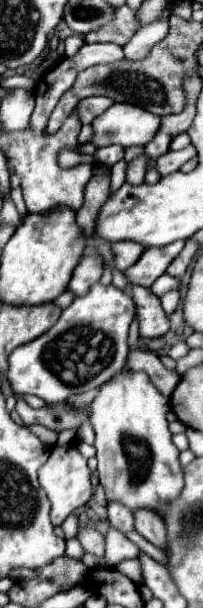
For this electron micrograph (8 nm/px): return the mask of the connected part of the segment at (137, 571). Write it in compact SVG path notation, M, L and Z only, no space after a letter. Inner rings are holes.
M139 559L121 561L117 567L119 567L119 571L121 571L123 575L131 577L135 585L143 585L143 575L141 575L141 563L139 563Z

